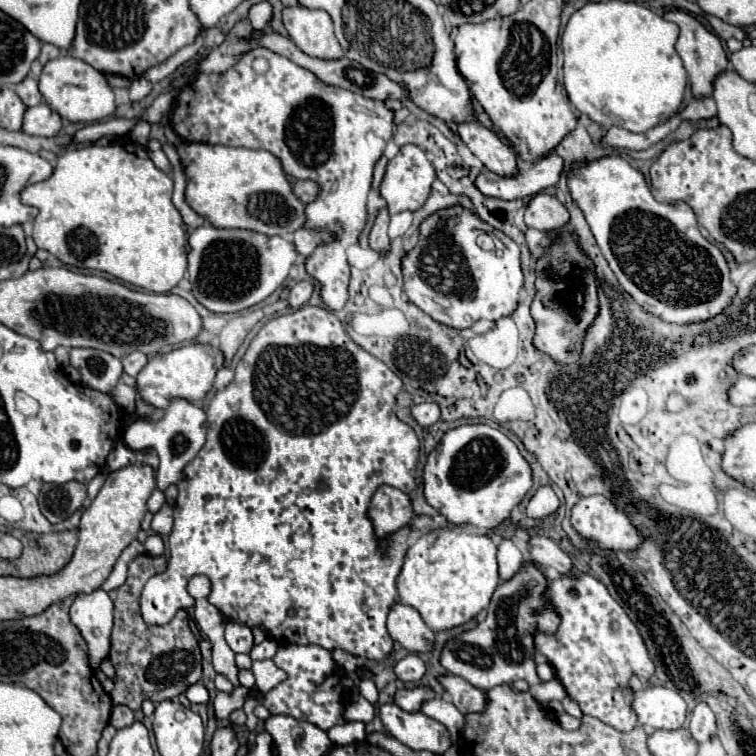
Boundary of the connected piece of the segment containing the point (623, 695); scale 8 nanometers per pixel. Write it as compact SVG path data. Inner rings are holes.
M576 568L566 576L554 580L548 578L542 598L552 604L560 616L560 626L554 634L534 634L536 652L548 658L556 678L586 716L594 716L620 732L630 732L636 726L638 716L632 710L634 692L628 682L632 676L650 680L656 670L638 628L600 580ZM572 586L578 588L576 598L570 594ZM614 622L618 622L618 630L612 628Z

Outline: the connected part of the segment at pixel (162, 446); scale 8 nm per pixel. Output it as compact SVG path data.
M176 398L170 402L170 406L164 410L164 416L156 422L152 420L136 420L132 422L124 432L124 442L132 450L146 450L154 448L160 456L160 468L156 472L156 486L158 490L166 490L170 484L180 482L182 468L186 462L190 462L198 450L204 446L206 440L206 412L202 406L188 402L184 398Z

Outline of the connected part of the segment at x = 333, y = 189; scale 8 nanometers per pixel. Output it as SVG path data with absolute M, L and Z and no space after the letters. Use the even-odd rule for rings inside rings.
M254 48L240 58L236 66L224 74L200 74L198 80L184 86L176 98L170 124L184 142L206 142L224 146L242 146L252 150L268 150L282 160L288 176L296 180L314 180L320 184L322 194L306 206L306 228L330 228L338 234L332 244L320 246L306 258L306 270L322 284L322 300L330 310L340 310L348 300L350 268L346 262L346 248L358 242L366 224L366 200L372 184L372 170L380 160L388 140L394 136L394 112L382 100L372 100L350 90L328 86L318 80L310 70L296 66L288 58L274 54L266 48ZM266 58L270 68L266 74L256 74L252 62Z

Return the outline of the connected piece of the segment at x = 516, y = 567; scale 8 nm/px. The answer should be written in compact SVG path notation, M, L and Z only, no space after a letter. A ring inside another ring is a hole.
M504 540L498 546L498 566L500 566L500 580L510 580L514 574L522 570L524 556L522 552L514 546L512 540Z

